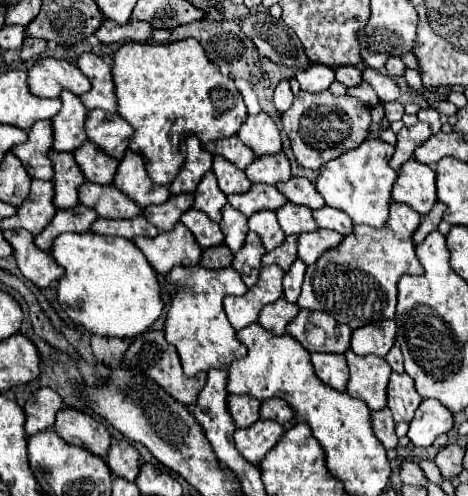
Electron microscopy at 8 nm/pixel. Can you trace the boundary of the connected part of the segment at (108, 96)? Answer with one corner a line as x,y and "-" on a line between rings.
86,52
78,58
78,68
92,82
92,90
80,96
86,108
88,110
100,108
106,112
116,112
118,102
114,94
114,80
112,80
112,70
106,64
106,60
92,52

